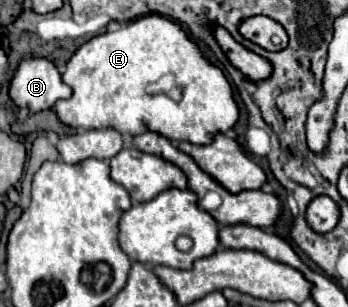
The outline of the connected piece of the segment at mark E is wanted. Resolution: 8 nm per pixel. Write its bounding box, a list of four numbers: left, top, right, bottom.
[55,16,239,144]

